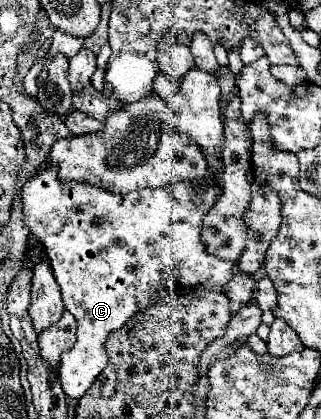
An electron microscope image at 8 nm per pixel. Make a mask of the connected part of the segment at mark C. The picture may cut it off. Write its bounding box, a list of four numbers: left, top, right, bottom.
[21,168,243,400]

